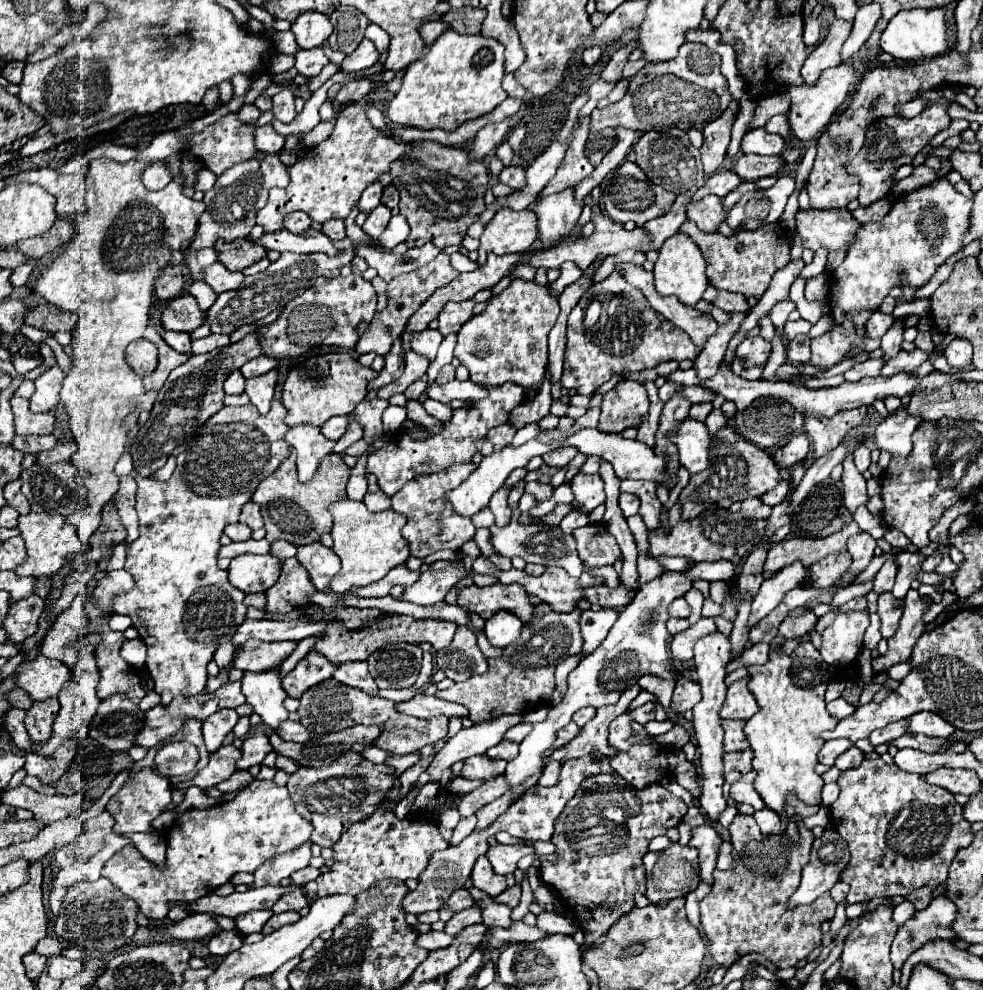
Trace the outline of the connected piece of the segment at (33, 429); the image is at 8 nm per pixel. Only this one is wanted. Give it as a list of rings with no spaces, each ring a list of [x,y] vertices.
[[[14,396],[10,400],[12,412],[14,412],[14,428],[20,436],[46,436],[54,430],[54,416],[52,412],[34,414],[28,408],[28,400]]]

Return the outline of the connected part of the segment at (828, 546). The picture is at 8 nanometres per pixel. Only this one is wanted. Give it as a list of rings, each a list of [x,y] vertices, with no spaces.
[[[850,522],[840,532],[826,538],[794,537],[786,538],[778,544],[772,544],[770,550],[768,550],[766,564],[764,564],[764,580],[774,576],[786,564],[792,564],[794,560],[800,560],[806,568],[806,578],[802,580],[800,586],[810,586],[810,580],[812,580],[812,576],[808,576],[810,566],[814,562],[826,558],[828,554],[844,552],[848,538],[856,536],[860,532],[862,532],[862,528],[856,522]]]

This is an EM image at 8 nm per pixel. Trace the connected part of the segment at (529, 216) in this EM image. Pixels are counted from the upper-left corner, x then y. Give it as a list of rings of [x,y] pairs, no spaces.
[[[500,208],[496,216],[486,224],[480,236],[478,266],[486,264],[486,254],[508,254],[526,252],[538,238],[538,218],[530,210],[510,210]]]

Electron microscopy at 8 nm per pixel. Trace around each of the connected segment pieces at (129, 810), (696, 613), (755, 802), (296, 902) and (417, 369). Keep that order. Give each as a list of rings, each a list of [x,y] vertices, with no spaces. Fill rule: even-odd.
[[[144,768],[136,774],[136,778],[130,778],[114,798],[110,798],[106,810],[114,816],[114,832],[154,832],[152,822],[172,804],[172,788],[170,780],[166,776],[160,776],[152,768]]]
[[[692,587],[684,595],[684,598],[688,602],[688,604],[690,604],[690,607],[692,608],[692,613],[687,618],[687,620],[689,621],[690,625],[693,625],[702,617],[701,609],[703,606],[704,597],[698,589]]]
[[[750,770],[740,780],[736,780],[730,786],[730,798],[734,798],[736,802],[744,802],[744,804],[754,806],[754,810],[762,810],[764,808],[764,800],[758,796],[758,792],[754,788],[754,776],[756,776],[756,772]]]
[[[294,884],[294,888],[292,888],[286,896],[282,896],[282,900],[278,900],[278,902],[272,906],[272,910],[274,910],[274,914],[286,912],[286,910],[296,910],[296,912],[300,912],[300,910],[306,908],[308,904],[310,904],[310,902],[308,902],[308,898],[304,898],[302,886],[296,886],[296,884]]]
[[[410,350],[410,352],[404,356],[404,360],[406,360],[404,374],[402,374],[394,384],[390,384],[390,386],[386,386],[386,388],[380,388],[380,390],[376,392],[378,398],[388,400],[390,396],[394,396],[394,394],[398,394],[398,392],[404,392],[412,382],[416,382],[420,376],[426,374],[428,362],[426,362],[424,356],[418,356],[418,354],[414,354],[414,352]]]

